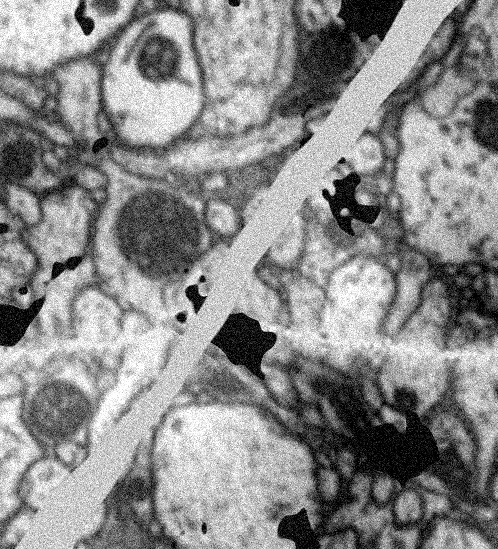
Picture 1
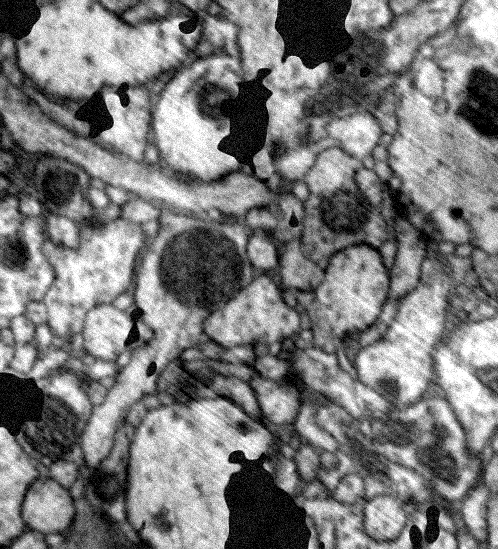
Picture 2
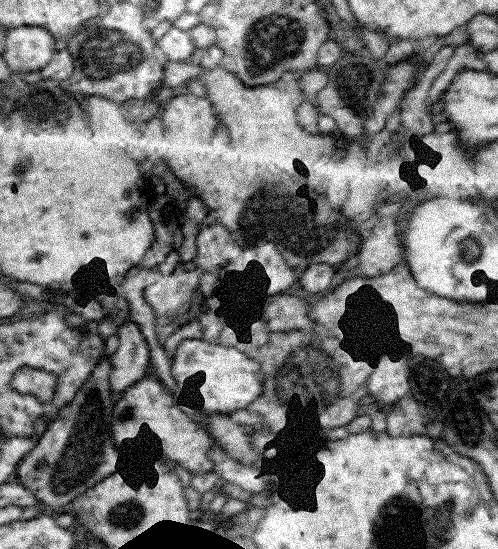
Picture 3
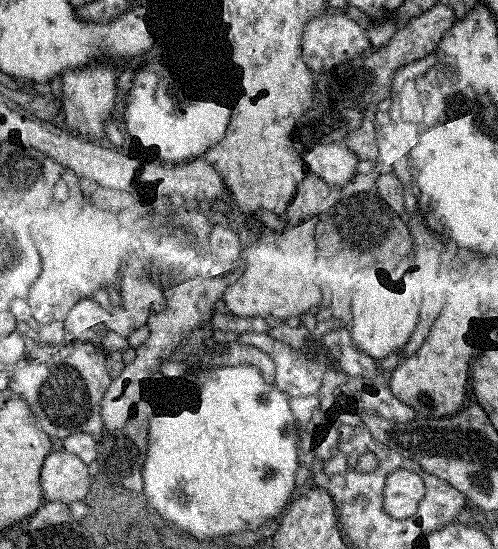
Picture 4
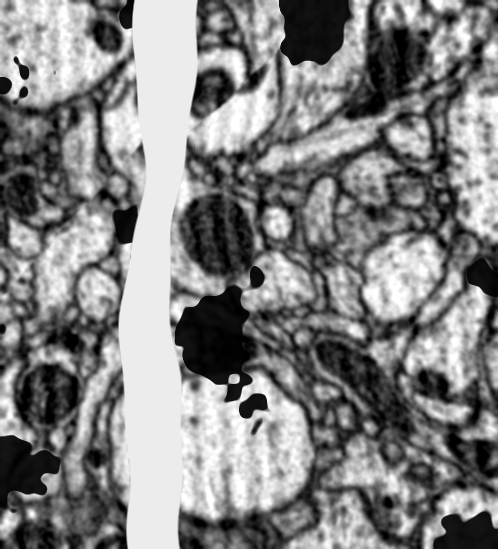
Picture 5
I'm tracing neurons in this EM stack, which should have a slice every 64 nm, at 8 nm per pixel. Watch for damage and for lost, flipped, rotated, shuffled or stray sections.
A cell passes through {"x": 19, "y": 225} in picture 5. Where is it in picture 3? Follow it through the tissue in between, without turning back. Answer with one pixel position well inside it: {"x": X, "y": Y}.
{"x": 312, "y": 83}

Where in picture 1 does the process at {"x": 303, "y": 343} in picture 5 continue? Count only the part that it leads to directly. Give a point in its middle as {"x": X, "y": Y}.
{"x": 275, "y": 354}

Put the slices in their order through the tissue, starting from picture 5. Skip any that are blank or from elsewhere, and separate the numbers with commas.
5, 1, 2, 4, 3

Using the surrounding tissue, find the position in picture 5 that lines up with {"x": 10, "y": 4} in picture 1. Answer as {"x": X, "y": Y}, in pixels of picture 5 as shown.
{"x": 22, "y": 31}

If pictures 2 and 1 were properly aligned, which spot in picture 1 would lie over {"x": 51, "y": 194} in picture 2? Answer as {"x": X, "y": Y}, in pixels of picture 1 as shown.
{"x": 7, "y": 160}

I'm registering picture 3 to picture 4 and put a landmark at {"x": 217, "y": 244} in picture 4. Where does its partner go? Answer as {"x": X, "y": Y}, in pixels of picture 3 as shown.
{"x": 317, "y": 271}

